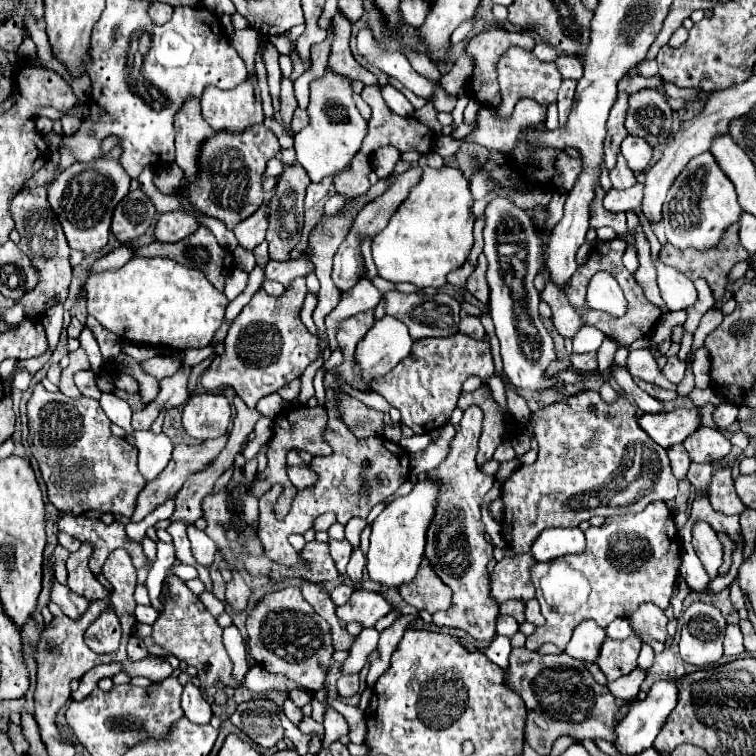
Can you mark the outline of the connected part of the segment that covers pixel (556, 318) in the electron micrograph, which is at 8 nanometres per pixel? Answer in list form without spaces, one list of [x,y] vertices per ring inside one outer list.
[[[547,284],[545,290],[541,292],[541,298],[551,306],[551,322],[555,326],[555,330],[563,336],[563,338],[569,338],[573,340],[575,334],[585,326],[583,322],[583,316],[569,304],[569,300],[565,298],[565,294],[561,294],[557,290],[555,284]]]

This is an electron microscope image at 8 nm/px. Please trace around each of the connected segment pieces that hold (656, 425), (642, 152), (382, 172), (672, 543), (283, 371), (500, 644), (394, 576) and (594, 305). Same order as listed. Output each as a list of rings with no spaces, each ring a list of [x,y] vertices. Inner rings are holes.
[[[673,408],[661,414],[641,414],[639,426],[663,448],[681,444],[701,424],[699,408]]]
[[[627,136],[623,142],[621,142],[621,154],[627,162],[627,166],[639,174],[639,172],[645,172],[647,166],[649,166],[649,160],[653,156],[653,150],[651,146],[643,140],[643,138],[637,138],[637,136]]]
[[[383,146],[383,148],[379,148],[379,150],[375,152],[375,156],[373,156],[373,162],[371,162],[375,174],[377,174],[379,178],[387,178],[389,174],[393,174],[393,168],[395,168],[395,164],[399,162],[399,156],[401,156],[399,150],[393,148],[393,146]]]
[[[653,502],[637,514],[611,516],[601,528],[589,528],[585,532],[585,538],[587,548],[583,554],[571,554],[563,558],[571,564],[573,570],[579,570],[591,584],[589,606],[581,606],[575,614],[559,614],[545,602],[539,588],[539,580],[545,574],[545,564],[535,564],[531,568],[531,582],[537,590],[535,598],[539,600],[541,614],[547,622],[543,626],[537,626],[533,636],[527,638],[525,646],[529,650],[537,650],[545,642],[551,642],[557,648],[565,650],[575,626],[587,618],[595,620],[601,628],[605,628],[615,618],[627,618],[633,610],[637,610],[641,602],[653,602],[661,610],[669,606],[677,580],[681,540],[675,530],[673,516],[663,502]]]
[[[295,278],[283,292],[283,296],[269,296],[263,288],[255,292],[251,302],[233,320],[229,334],[223,342],[225,352],[219,354],[207,372],[201,376],[205,390],[219,386],[231,386],[249,408],[291,380],[299,378],[303,370],[319,358],[319,338],[313,336],[301,322],[301,308],[307,296],[305,278]]]
[[[497,636],[489,648],[483,648],[483,654],[487,654],[495,664],[499,664],[503,670],[507,670],[509,664],[509,652],[511,652],[511,644],[507,636]]]
[[[431,480],[417,482],[407,496],[395,498],[371,524],[371,546],[367,552],[369,580],[387,588],[401,588],[417,574],[419,562],[425,550],[425,532],[435,514],[435,504],[441,494],[441,486]]]
[[[599,272],[591,278],[587,290],[587,310],[604,310],[621,317],[627,309],[627,300],[617,280],[609,272]]]

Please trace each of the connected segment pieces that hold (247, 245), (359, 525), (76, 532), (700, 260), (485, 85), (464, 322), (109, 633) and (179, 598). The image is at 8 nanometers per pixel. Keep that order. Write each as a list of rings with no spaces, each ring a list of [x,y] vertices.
[[[269,196],[265,198],[263,206],[251,218],[247,218],[235,226],[233,232],[235,232],[241,248],[253,250],[255,246],[259,246],[265,240],[265,230],[267,230],[267,206],[265,204],[267,202],[269,202]]]
[[[351,518],[345,526],[345,538],[353,544],[353,548],[359,546],[359,534],[361,530],[367,526],[367,520],[365,518]]]
[[[63,514],[59,518],[59,530],[71,534],[79,542],[89,542],[93,546],[93,554],[89,558],[89,568],[93,574],[101,572],[101,566],[105,564],[109,554],[117,548],[127,550],[127,554],[133,558],[135,568],[143,568],[147,562],[143,548],[141,548],[141,544],[131,542],[127,538],[125,526],[119,522],[114,522],[113,514],[103,514],[99,519]]]
[[[737,224],[729,226],[729,230],[725,230],[721,242],[717,246],[713,246],[713,250],[677,250],[675,246],[671,246],[669,242],[665,242],[661,246],[661,252],[659,252],[659,262],[663,264],[669,264],[677,270],[681,270],[683,274],[687,274],[687,278],[691,280],[699,280],[703,278],[711,290],[713,290],[713,298],[717,304],[721,304],[723,300],[723,294],[725,294],[725,280],[727,280],[727,274],[729,270],[737,264],[737,262],[743,262],[743,260],[749,260],[749,252],[741,246],[739,238],[737,238]]]
[[[487,30],[473,36],[467,44],[467,54],[475,58],[475,70],[471,76],[471,92],[483,106],[497,106],[501,92],[497,86],[497,62],[509,46],[521,46],[533,50],[535,40],[529,34],[515,34],[507,30]]]
[[[463,316],[461,318],[461,324],[459,324],[459,330],[475,340],[481,340],[485,336],[485,330],[481,326],[481,320],[479,316]]]
[[[113,606],[105,610],[107,626],[89,626],[85,632],[85,644],[99,654],[111,654],[119,648],[121,642],[121,624],[119,618],[113,614]]]
[[[165,578],[163,596],[159,596],[159,602],[163,604],[163,610],[159,612],[159,618],[153,624],[151,638],[159,646],[163,646],[169,654],[177,656],[179,660],[187,662],[189,666],[195,666],[199,684],[203,688],[209,688],[215,682],[225,682],[229,686],[237,686],[237,682],[231,678],[233,662],[231,662],[231,658],[225,650],[223,638],[221,638],[223,628],[205,610],[201,600],[187,588],[187,584],[181,578]]]

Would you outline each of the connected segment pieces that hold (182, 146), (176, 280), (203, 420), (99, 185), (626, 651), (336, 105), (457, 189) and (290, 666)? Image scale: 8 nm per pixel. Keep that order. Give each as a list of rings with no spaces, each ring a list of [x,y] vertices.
[[[187,98],[175,114],[175,146],[177,158],[175,162],[183,168],[187,178],[197,174],[197,156],[199,146],[213,134],[213,128],[201,118],[201,102],[199,98]]]
[[[131,258],[119,270],[93,274],[83,288],[87,294],[87,314],[97,318],[109,332],[117,334],[121,340],[167,346],[173,350],[209,346],[213,334],[221,328],[223,314],[229,304],[225,294],[217,292],[201,272],[179,266],[169,258]]]
[[[193,394],[185,402],[183,428],[199,442],[227,434],[229,420],[231,406],[223,394]]]
[[[113,148],[113,152],[101,160],[87,164],[75,162],[67,170],[63,170],[49,186],[49,204],[63,226],[71,250],[83,250],[85,254],[91,254],[101,250],[109,240],[113,210],[129,192],[131,182],[131,178],[117,162],[119,152],[121,150]]]
[[[635,634],[625,640],[605,638],[599,658],[597,658],[597,666],[603,670],[609,682],[637,668],[637,656],[639,656],[641,644],[643,644],[641,638]]]
[[[327,70],[325,78],[311,82],[311,102],[309,102],[309,128],[295,134],[297,162],[307,170],[313,182],[321,182],[325,176],[335,176],[341,172],[357,154],[367,134],[367,120],[355,108],[351,98],[351,80],[341,78]]]
[[[425,168],[421,180],[397,208],[387,228],[373,238],[373,260],[381,278],[411,282],[419,288],[441,288],[445,276],[457,270],[473,246],[473,196],[461,170]]]
[[[285,588],[263,596],[247,616],[247,634],[253,658],[271,674],[283,674],[303,690],[317,692],[333,656],[329,624],[301,596],[299,588]]]

